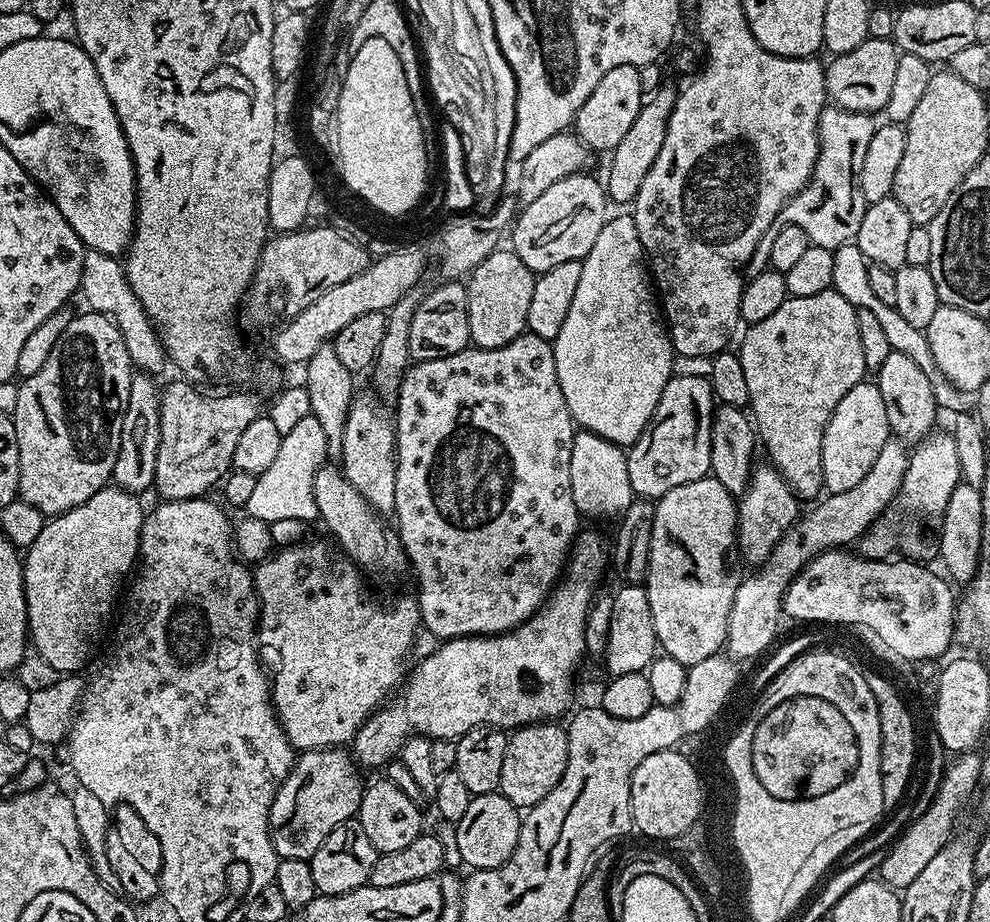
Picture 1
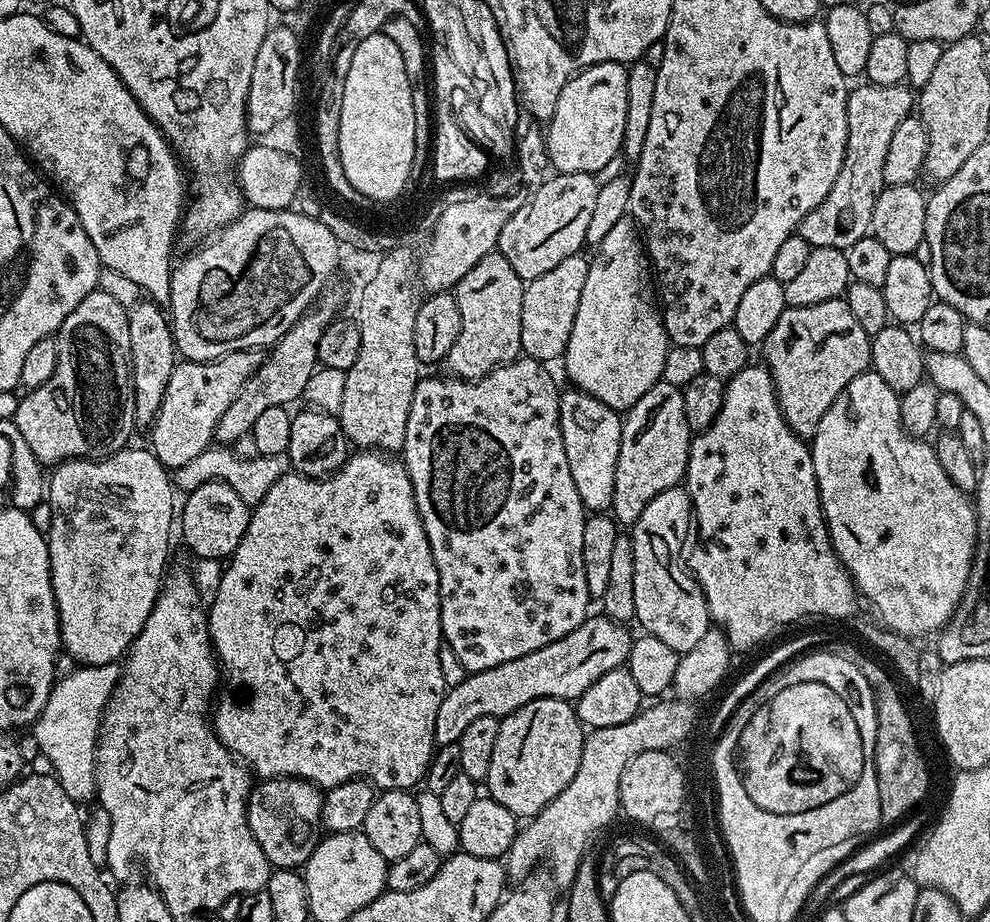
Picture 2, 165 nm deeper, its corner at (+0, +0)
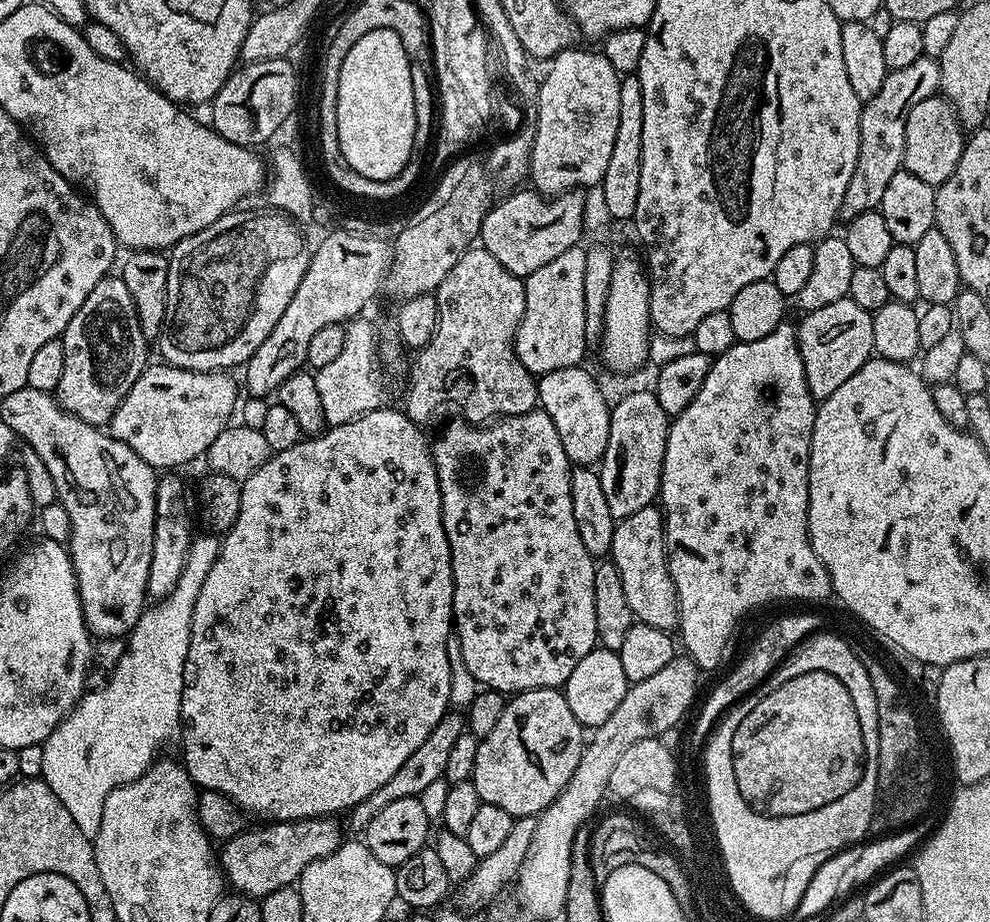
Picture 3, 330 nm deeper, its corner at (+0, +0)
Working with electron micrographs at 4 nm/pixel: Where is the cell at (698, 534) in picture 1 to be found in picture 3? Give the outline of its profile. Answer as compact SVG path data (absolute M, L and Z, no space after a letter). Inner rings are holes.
M659 507L643 508L638 514L630 514L630 518L619 521L612 539L611 563L618 566L622 574L622 590L626 590L626 602L630 602L633 617L646 626L654 626L658 630L671 633L679 625L680 611L676 587L670 578L668 554L664 551L664 513Z

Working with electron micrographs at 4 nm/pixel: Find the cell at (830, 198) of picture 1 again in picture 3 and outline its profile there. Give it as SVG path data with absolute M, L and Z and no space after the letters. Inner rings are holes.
M920 56L918 62L910 66L902 66L902 70L889 72L886 82L882 82L882 90L874 94L874 98L863 101L860 110L860 129L858 130L858 162L854 166L854 174L850 174L850 182L846 186L846 198L842 198L840 220L847 222L863 212L874 212L882 202L882 193L894 174L901 171L906 150L906 118L910 118L910 110L922 102L922 98L937 95L940 86L940 61L930 56Z

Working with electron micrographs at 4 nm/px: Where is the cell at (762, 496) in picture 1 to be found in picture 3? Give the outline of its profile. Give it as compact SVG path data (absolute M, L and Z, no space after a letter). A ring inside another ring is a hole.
M791 322L779 324L766 338L758 342L737 342L730 350L715 357L710 372L702 382L698 394L682 414L678 414L668 425L666 452L662 462L660 478L659 507L664 513L664 551L668 554L670 578L676 587L678 610L680 611L679 643L684 643L683 651L701 673L712 672L724 664L732 635L747 612L772 604L775 600L824 600L833 595L830 574L826 566L814 554L808 541L808 455L812 449L812 431L816 417L817 401L812 399L810 386L806 382L806 370L802 366L802 354L796 337L797 325Z

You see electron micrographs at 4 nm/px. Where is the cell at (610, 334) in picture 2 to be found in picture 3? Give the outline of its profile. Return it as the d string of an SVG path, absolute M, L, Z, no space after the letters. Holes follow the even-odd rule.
M624 252L613 259L610 292L606 294L604 332L600 335L598 351L616 372L632 372L648 360L648 341L652 328L650 281L641 257L636 256Z

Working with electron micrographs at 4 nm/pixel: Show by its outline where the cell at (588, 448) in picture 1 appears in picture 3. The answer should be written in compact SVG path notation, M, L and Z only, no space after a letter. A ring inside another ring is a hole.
M584 366L563 367L539 377L537 401L539 407L550 414L569 463L576 466L595 465L605 452L611 409L597 382Z

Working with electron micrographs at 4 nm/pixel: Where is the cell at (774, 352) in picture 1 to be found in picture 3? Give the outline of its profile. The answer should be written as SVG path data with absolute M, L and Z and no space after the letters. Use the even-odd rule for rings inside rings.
M850 299L830 302L822 310L803 313L796 329L798 346L802 354L802 366L806 370L806 382L812 399L819 402L830 398L850 374L854 374L865 362L873 359L874 326L872 313L862 310L858 302Z

